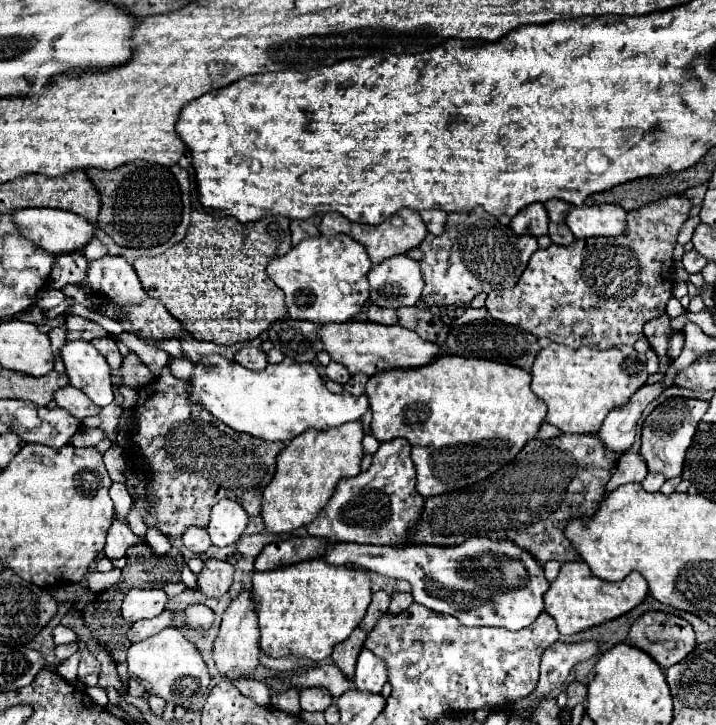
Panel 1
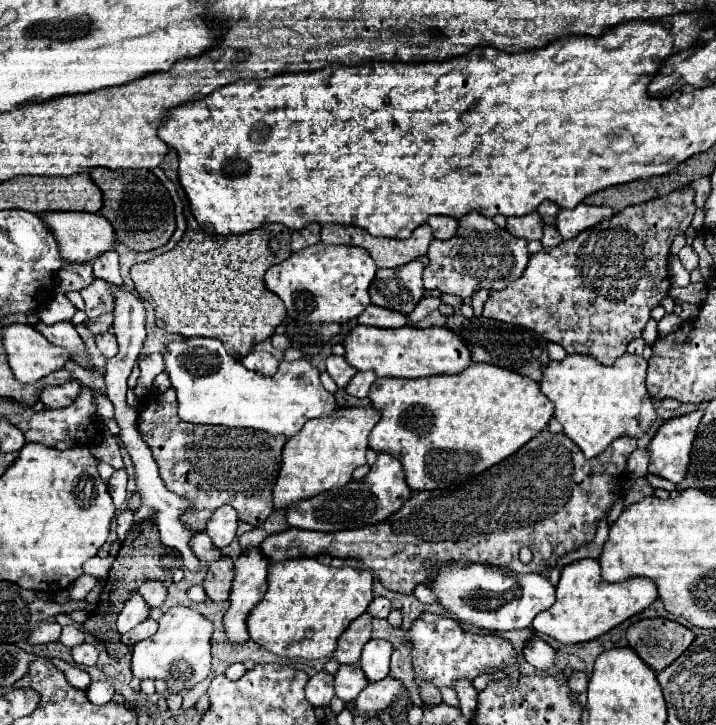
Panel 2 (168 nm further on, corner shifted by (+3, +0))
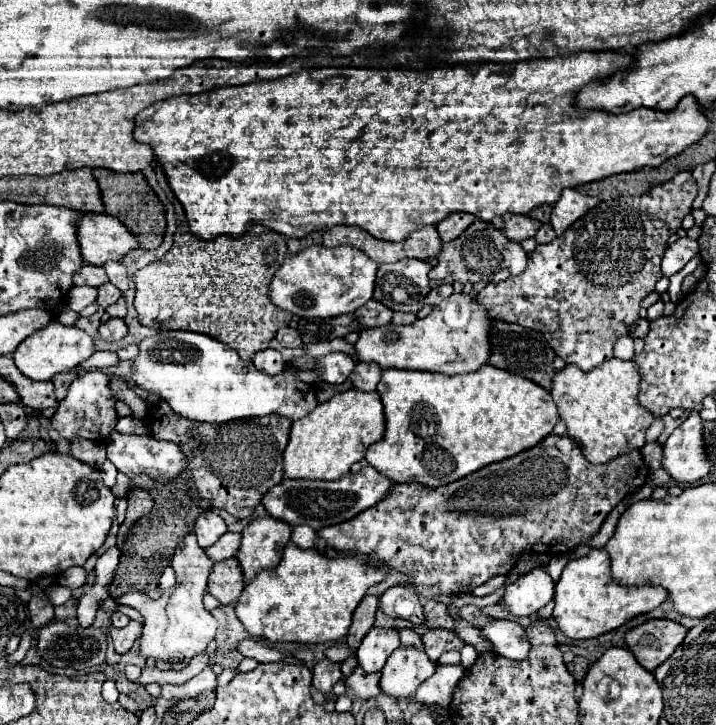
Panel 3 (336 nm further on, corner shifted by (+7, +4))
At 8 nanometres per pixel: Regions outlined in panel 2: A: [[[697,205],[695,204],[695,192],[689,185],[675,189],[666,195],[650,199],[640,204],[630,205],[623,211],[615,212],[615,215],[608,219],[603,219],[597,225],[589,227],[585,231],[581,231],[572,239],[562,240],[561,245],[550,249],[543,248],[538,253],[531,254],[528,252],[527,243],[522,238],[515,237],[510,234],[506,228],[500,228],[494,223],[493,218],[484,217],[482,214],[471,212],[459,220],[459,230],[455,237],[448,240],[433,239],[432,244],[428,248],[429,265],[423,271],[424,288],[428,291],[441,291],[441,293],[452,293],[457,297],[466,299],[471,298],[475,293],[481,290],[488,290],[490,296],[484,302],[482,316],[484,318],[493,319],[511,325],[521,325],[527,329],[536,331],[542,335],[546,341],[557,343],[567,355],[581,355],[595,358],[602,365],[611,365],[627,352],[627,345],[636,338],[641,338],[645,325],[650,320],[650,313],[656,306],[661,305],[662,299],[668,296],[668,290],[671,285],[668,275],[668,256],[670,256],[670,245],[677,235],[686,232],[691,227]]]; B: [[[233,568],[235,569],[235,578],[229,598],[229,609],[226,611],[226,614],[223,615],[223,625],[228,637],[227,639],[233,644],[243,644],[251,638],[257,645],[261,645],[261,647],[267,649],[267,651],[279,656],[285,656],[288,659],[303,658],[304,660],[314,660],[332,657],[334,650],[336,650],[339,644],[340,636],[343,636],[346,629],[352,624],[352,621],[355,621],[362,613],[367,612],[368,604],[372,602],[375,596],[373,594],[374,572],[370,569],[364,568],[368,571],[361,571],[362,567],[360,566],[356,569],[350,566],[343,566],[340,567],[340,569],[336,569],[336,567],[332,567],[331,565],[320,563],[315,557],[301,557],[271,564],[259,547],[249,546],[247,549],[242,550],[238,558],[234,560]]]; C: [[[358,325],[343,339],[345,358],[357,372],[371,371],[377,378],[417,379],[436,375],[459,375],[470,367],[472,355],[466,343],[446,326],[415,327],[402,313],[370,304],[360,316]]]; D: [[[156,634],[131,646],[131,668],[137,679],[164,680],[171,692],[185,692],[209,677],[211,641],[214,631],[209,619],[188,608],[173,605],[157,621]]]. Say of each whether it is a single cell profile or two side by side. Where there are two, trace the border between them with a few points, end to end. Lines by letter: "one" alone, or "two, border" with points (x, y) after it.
A: two, border (531, 254), (520, 276), (512, 280), (504, 288), (490, 292)
B: two, border (270, 563), (267, 588), (247, 612), (245, 624), (249, 637)
C: two, border (407, 322), (404, 326), (399, 327), (378, 327), (358, 324)
D: one

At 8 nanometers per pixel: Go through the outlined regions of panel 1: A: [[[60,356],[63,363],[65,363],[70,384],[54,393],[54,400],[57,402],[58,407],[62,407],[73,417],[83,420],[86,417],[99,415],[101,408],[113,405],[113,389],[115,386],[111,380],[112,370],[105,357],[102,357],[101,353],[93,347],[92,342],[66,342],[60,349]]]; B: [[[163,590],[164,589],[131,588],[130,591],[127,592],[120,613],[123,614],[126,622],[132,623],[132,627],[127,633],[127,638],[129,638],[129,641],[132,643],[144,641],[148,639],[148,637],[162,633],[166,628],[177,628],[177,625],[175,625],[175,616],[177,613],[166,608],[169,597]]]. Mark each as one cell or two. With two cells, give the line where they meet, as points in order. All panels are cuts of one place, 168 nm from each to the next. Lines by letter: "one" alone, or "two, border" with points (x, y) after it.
A: two, border (69, 384), (78, 388), (100, 408)
B: two, border (165, 607), (155, 616), (140, 618), (132, 623)

